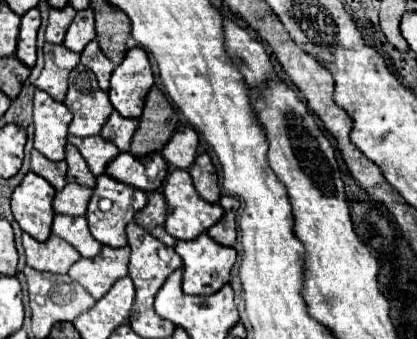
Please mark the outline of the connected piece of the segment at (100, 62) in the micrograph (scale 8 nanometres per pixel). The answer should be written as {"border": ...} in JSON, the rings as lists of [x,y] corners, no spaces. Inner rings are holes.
{"border":[[[95,40],[89,42],[89,46],[81,52],[81,64],[87,66],[91,72],[95,72],[101,90],[109,92],[109,78],[111,78],[111,72],[115,70],[115,66],[101,52],[101,48],[99,48],[99,44]]]}

